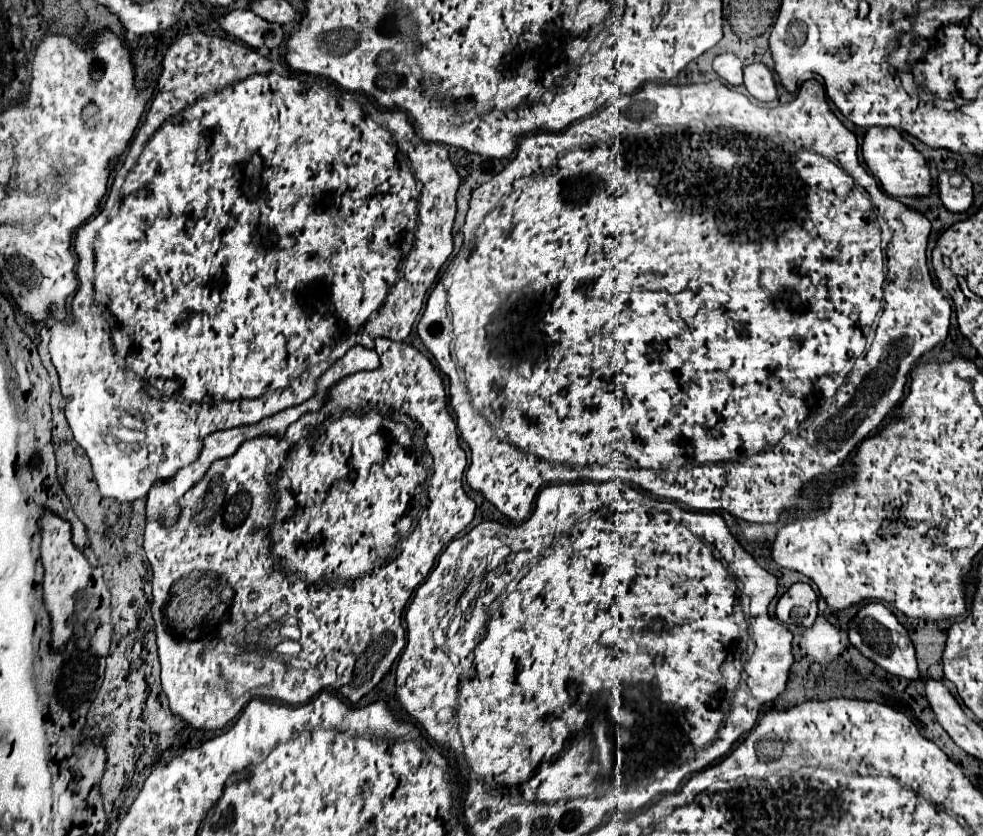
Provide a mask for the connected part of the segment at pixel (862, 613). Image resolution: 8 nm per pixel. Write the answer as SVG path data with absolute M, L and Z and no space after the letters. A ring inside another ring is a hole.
M868 603L852 617L850 629L848 629L848 639L864 657L868 657L876 665L884 667L886 671L890 671L898 677L906 677L906 679L920 677L918 667L916 667L916 657L914 657L914 645L910 641L908 631L902 627L898 617L882 603Z

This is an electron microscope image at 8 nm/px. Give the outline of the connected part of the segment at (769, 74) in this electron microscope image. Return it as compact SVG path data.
M752 63L744 69L744 87L752 97L756 97L762 103L776 99L774 71L764 63Z

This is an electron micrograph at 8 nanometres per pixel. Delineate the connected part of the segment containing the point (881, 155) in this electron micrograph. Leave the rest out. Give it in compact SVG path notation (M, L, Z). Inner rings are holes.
M870 127L864 135L862 155L868 169L876 179L880 179L890 197L920 197L930 193L932 183L924 157L894 127Z

